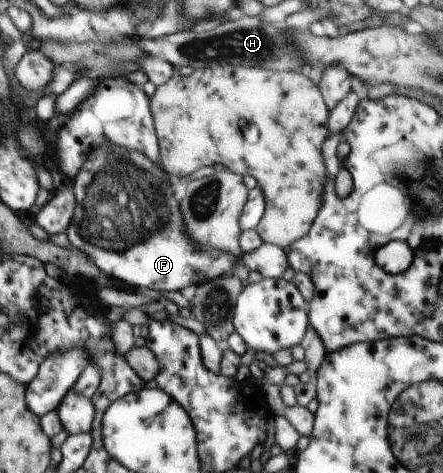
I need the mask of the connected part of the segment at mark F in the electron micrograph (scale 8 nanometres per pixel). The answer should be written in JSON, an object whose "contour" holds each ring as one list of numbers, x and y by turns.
{"contour":[[105,142,91,150,71,183,75,198,74,209,69,226,64,232,71,247,81,250,103,272,105,278,120,281,129,287,149,288,156,292,179,292,187,286,210,283,211,280,231,275,235,261,241,262,249,271,259,272,262,277,270,279,278,279,289,265,289,256,281,247,271,243,261,243,255,250,242,253,241,260,235,260,231,252,202,248,195,244,195,240,191,240,191,232,187,232,186,222,183,221,177,191,173,190,174,181,163,171,161,164,155,166,141,152,125,150,121,146,115,146,113,142]]}

